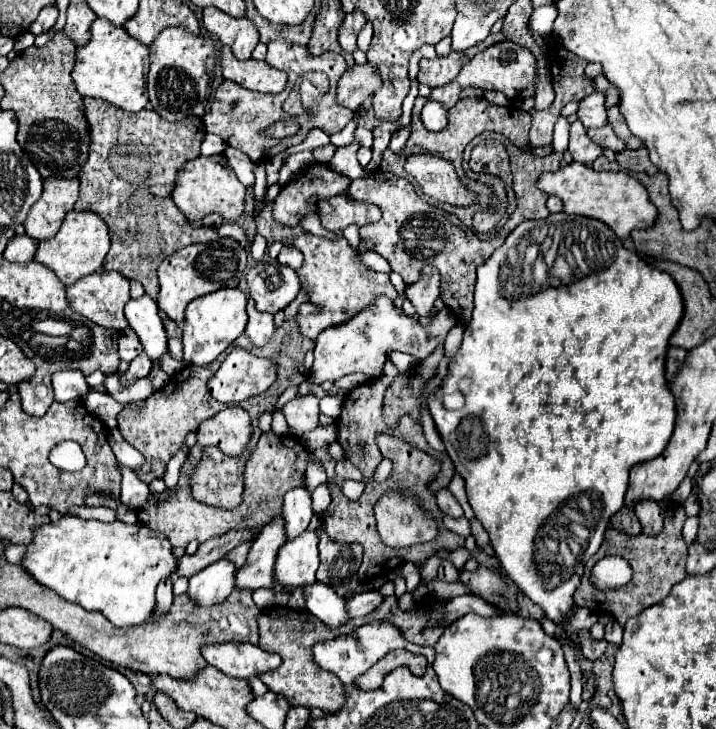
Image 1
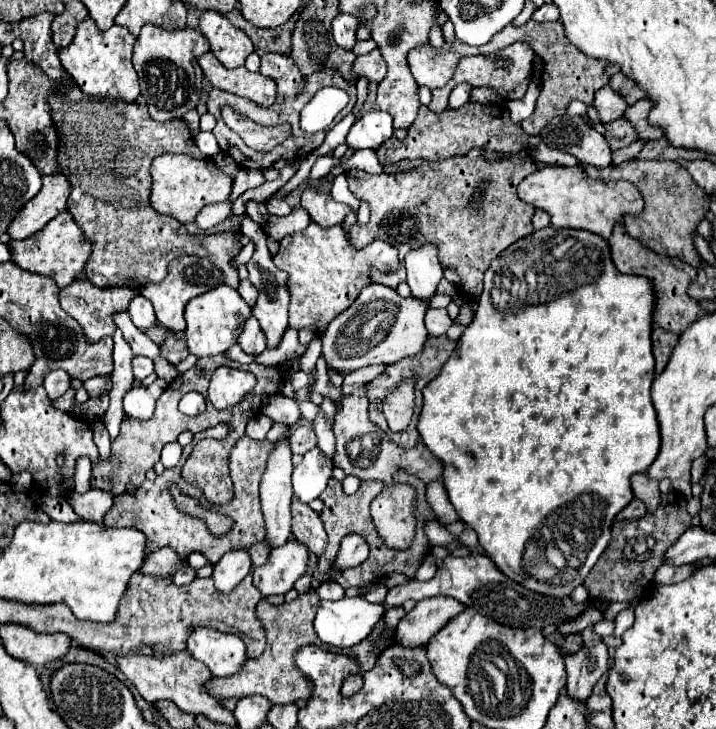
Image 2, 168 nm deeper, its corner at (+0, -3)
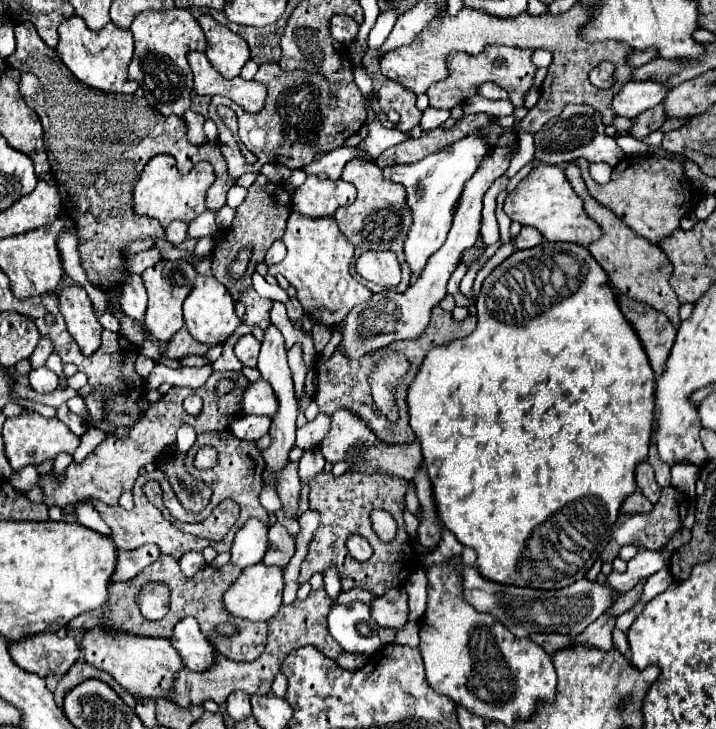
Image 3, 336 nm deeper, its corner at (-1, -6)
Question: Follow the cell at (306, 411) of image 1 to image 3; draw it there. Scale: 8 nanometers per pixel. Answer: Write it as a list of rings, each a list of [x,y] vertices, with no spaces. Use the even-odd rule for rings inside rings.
[[[264,380],[250,382],[242,396],[242,408],[246,414],[274,416],[276,414],[276,394],[272,392],[272,386],[268,386]]]

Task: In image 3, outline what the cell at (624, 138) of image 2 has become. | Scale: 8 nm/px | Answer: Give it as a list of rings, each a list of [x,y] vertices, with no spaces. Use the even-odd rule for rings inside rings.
[[[658,104],[656,108],[652,108],[652,110],[634,118],[634,126],[632,126],[630,134],[640,140],[640,138],[648,136],[650,132],[658,130],[664,122],[666,122],[666,110],[664,110],[664,104]]]

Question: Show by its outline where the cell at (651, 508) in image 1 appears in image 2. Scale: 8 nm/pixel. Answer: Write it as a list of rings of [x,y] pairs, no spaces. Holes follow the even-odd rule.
[[[633,475],[631,479],[631,489],[635,499],[643,501],[647,505],[647,513],[655,513],[659,503],[661,503],[661,493],[659,485],[655,481],[647,481],[647,475]]]

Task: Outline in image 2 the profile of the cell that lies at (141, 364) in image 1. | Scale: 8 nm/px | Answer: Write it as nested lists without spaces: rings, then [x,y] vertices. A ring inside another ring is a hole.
[[[133,357],[133,375],[137,381],[143,381],[147,375],[155,371],[155,365],[147,357]]]

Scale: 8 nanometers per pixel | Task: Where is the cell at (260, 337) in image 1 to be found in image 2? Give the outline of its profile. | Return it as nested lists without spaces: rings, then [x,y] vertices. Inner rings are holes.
[[[249,317],[245,327],[243,327],[243,333],[239,335],[239,345],[245,353],[251,353],[251,355],[259,355],[261,351],[265,351],[265,345],[267,339],[265,339],[265,333],[259,325],[259,321],[255,317]]]

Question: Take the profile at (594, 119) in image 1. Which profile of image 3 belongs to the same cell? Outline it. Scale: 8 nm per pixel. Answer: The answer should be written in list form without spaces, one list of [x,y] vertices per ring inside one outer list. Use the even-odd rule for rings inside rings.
[[[646,80],[646,82],[628,82],[620,94],[614,96],[612,108],[618,116],[634,118],[648,108],[654,108],[660,104],[668,94],[668,88],[664,84]]]

